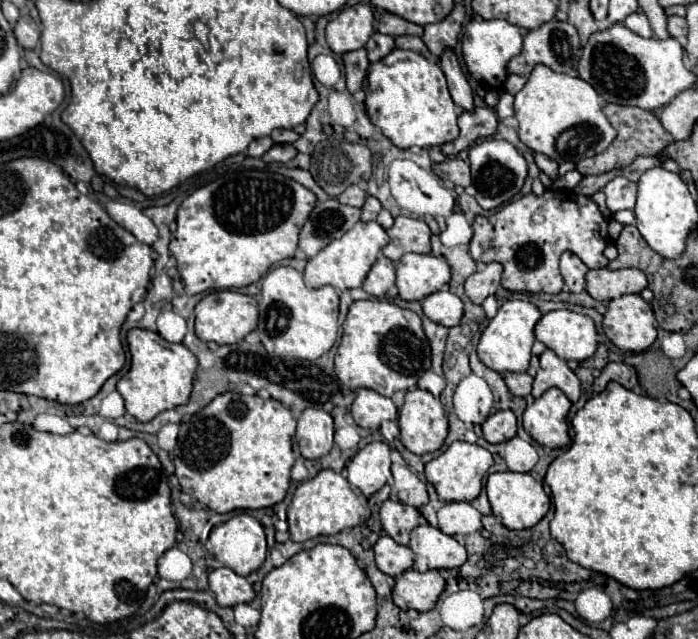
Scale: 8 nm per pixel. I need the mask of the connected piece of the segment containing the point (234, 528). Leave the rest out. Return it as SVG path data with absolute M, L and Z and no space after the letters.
M245 513L213 527L209 541L215 559L243 577L257 571L267 557L263 525Z

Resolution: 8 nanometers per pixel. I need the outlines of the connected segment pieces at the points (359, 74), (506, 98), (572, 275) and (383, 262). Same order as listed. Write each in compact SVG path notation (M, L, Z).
M361 47L357 51L349 51L343 55L343 65L345 65L345 79L347 79L347 89L349 93L355 93L361 89L361 83L367 75L369 61L367 61L367 49Z
M503 93L495 111L499 115L499 119L505 119L505 117L513 117L514 115L514 96L511 93Z
M565 251L565 253L561 255L561 265L559 265L559 269L561 269L561 275L563 275L563 279L565 279L565 287L567 287L571 293L581 293L581 291L585 289L585 285L587 285L585 275L587 275L589 267L587 267L575 253Z
M379 255L379 259L371 267L371 271L363 283L363 289L369 295L381 299L381 297L385 297L385 293L391 285L395 285L395 263L391 259Z

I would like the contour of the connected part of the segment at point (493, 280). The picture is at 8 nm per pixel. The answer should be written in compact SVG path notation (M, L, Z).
M485 263L465 281L465 293L477 305L481 305L489 295L495 295L497 287L501 286L501 271L499 263Z

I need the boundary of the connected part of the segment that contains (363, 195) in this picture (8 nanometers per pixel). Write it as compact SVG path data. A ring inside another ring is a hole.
M349 185L341 195L339 195L339 201L345 203L345 205L353 205L353 207L363 207L367 199L367 191L361 189L359 185Z

